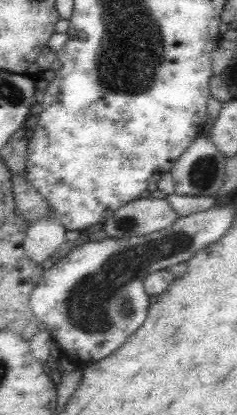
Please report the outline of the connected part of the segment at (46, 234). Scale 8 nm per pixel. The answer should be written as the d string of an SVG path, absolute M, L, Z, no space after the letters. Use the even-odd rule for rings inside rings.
M43 217L27 226L24 250L29 261L43 265L55 255L65 239L65 227L54 217Z

